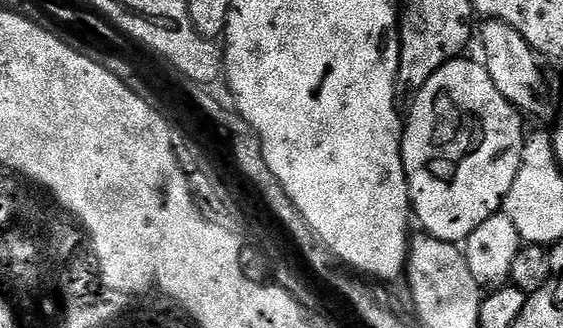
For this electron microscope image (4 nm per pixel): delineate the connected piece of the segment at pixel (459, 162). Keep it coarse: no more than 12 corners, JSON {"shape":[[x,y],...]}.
{"shape":[[448,60],[401,133],[412,215],[455,245],[502,211],[526,121]]}

